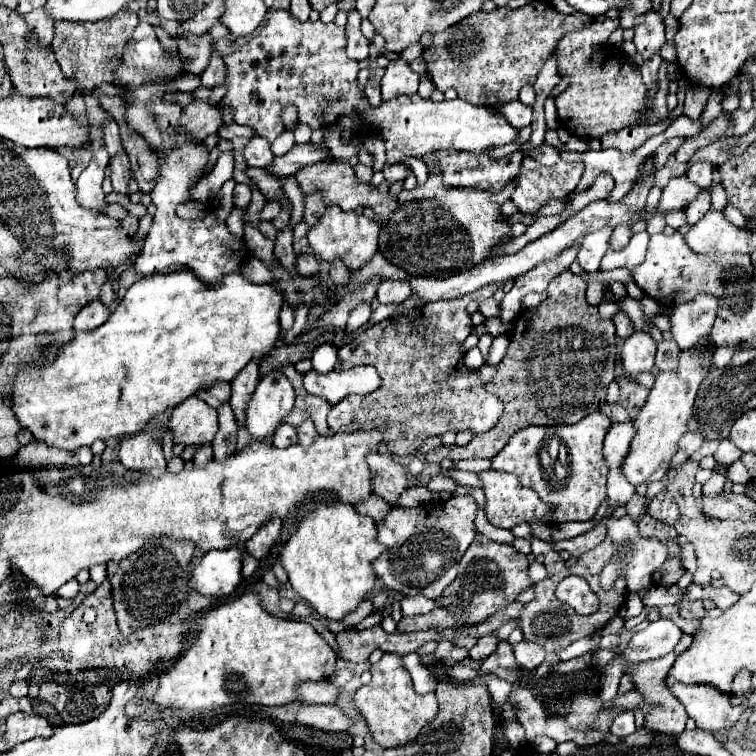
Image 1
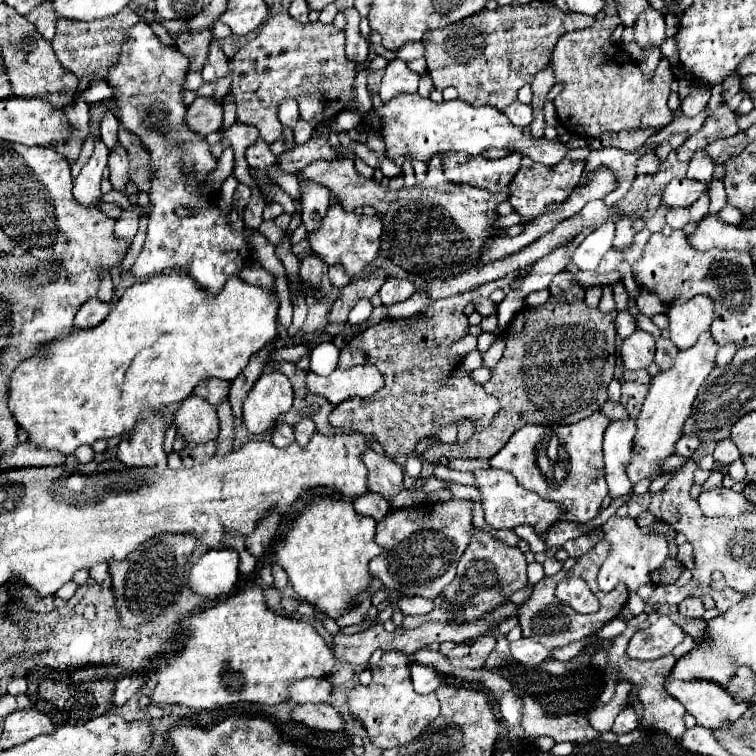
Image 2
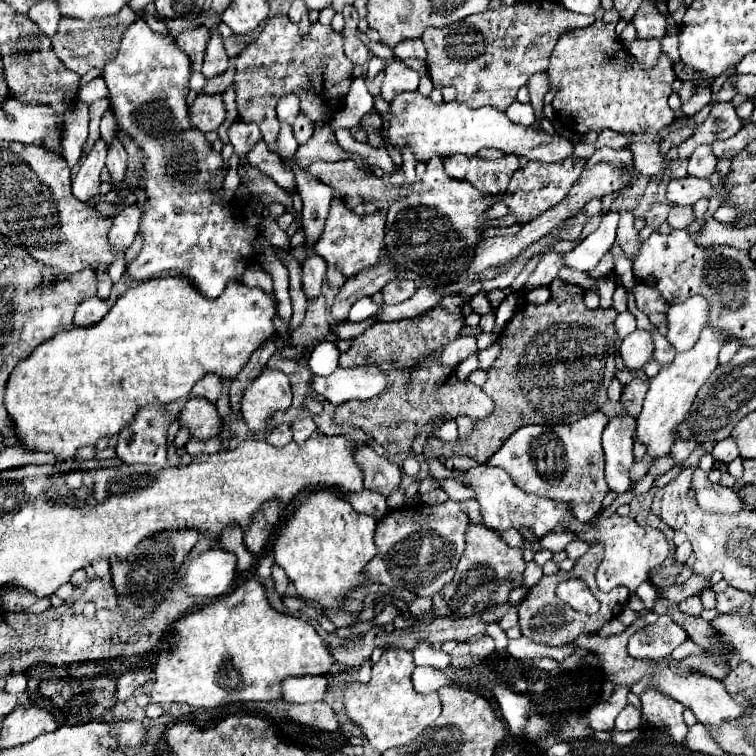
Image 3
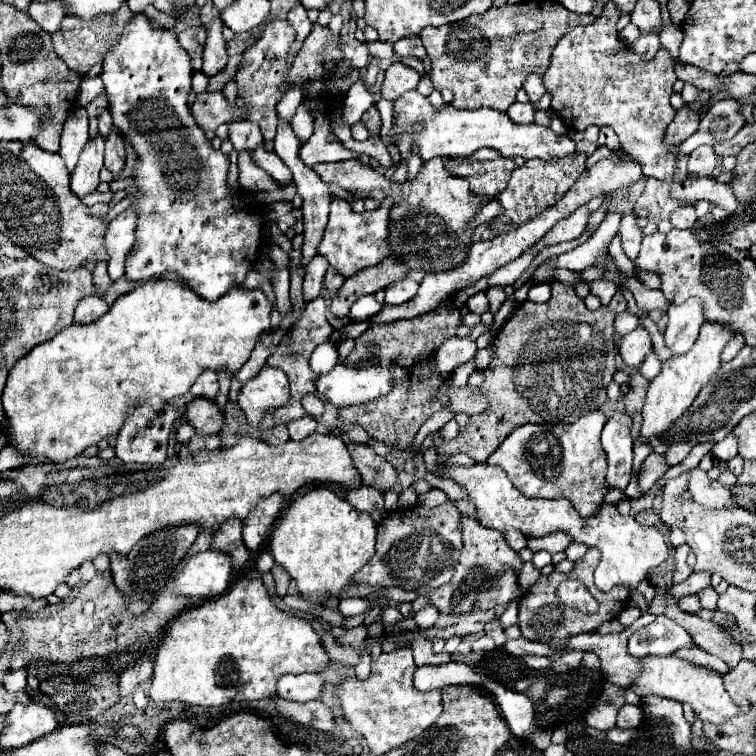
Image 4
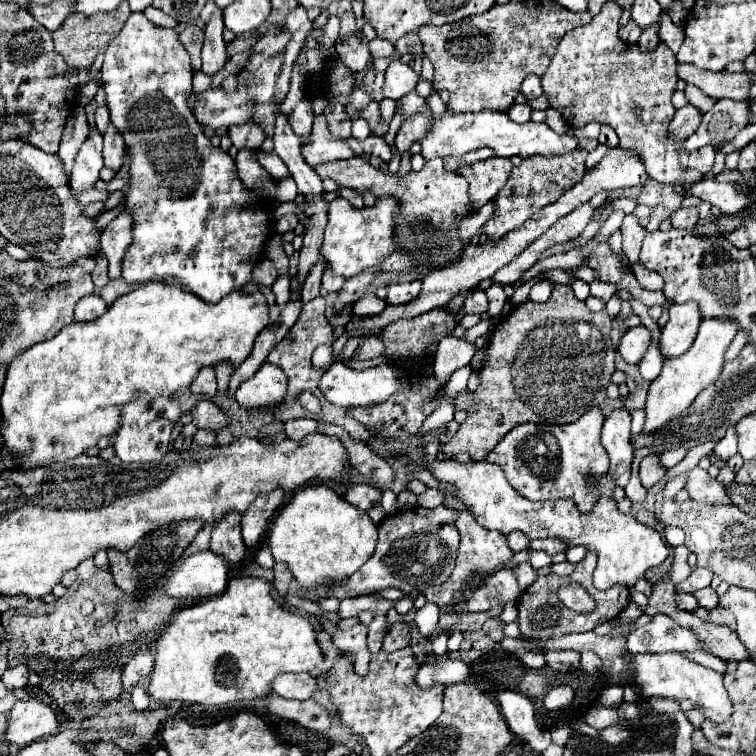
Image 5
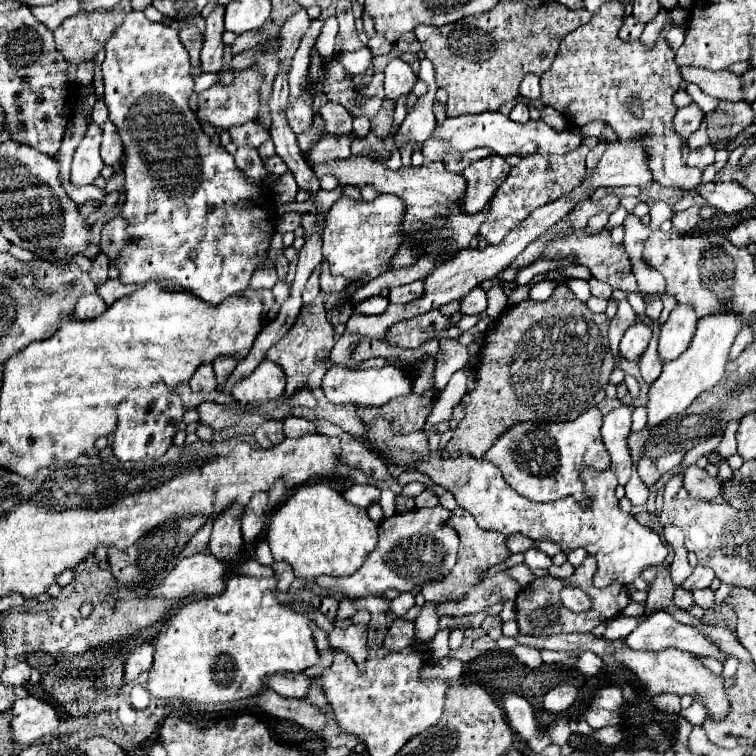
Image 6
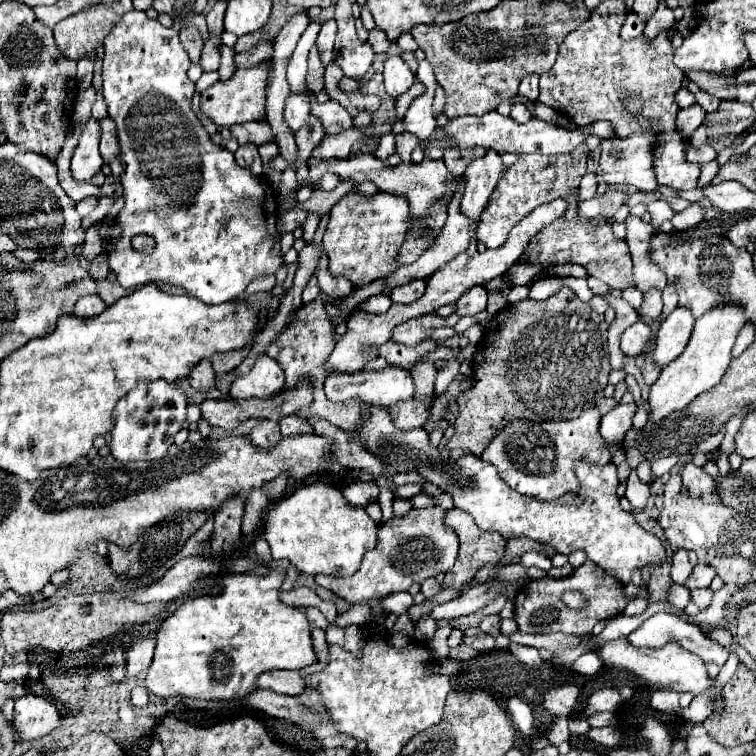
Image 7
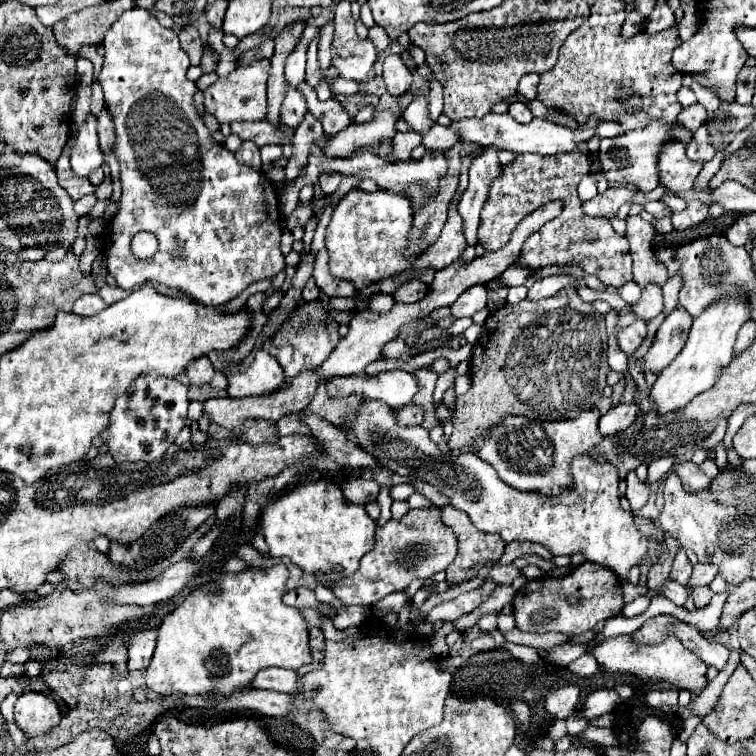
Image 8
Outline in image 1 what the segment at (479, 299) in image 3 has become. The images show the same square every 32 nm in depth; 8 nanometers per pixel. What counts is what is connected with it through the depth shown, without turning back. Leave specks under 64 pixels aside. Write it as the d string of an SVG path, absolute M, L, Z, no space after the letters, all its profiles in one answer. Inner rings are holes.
M488 298L488 300L482 300L478 302L480 304L480 312L490 318L490 316L500 316L500 304L494 300L494 298Z

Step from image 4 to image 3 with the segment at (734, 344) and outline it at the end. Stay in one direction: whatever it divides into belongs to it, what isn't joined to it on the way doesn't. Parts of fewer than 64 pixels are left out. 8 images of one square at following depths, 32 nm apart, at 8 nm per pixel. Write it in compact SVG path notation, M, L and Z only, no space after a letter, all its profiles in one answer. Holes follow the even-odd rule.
M728 340L728 342L722 346L722 350L720 350L720 364L730 362L730 360L734 358L734 354L738 352L740 346L742 346L740 340Z

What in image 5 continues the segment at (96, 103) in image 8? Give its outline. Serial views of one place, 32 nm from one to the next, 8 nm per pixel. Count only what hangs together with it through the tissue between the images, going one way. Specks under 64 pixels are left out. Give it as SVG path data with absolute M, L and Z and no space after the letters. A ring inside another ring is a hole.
M98 106L96 112L94 112L94 120L96 120L96 128L104 134L106 130L106 124L110 122L110 116L108 116L108 108L106 106Z

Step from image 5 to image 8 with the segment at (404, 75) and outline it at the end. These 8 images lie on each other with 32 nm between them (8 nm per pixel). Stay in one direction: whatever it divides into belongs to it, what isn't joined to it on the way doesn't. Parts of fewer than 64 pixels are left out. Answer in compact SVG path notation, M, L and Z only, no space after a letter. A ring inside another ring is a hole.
M388 56L384 60L384 74L382 76L384 76L388 92L394 96L402 96L410 88L410 82L412 82L412 74L404 66L400 56Z

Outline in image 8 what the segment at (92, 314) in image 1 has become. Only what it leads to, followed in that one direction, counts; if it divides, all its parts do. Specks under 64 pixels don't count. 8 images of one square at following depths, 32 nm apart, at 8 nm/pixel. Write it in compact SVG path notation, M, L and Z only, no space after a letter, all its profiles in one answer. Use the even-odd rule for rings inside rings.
M88 294L88 296L82 296L76 300L74 304L74 314L80 314L80 316L92 316L92 314L98 314L106 308L106 302L98 296L98 294Z

